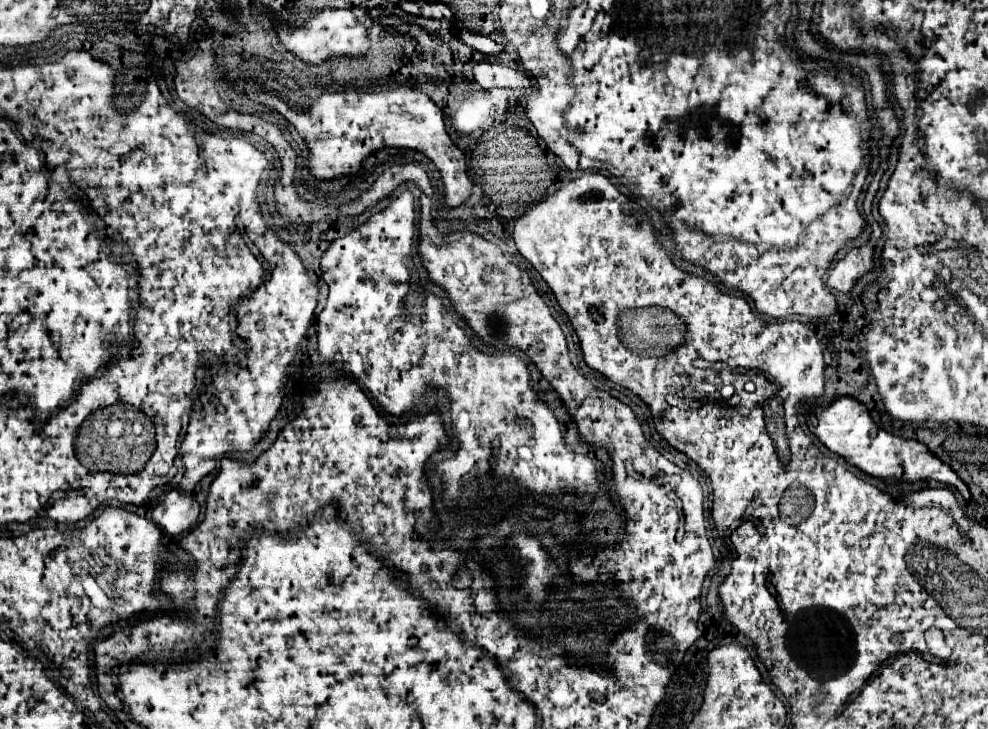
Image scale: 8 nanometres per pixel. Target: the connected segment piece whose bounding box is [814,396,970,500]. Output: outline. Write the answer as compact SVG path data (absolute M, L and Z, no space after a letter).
M848 396L838 398L832 402L828 408L818 408L816 410L816 428L814 434L818 440L832 452L840 454L848 464L858 466L862 472L866 472L872 478L878 480L888 480L888 482L916 482L916 480L938 480L948 486L954 486L964 500L970 500L970 492L966 484L956 476L956 472L942 464L928 448L916 440L902 440L898 436L892 436L878 428L868 410L858 402Z

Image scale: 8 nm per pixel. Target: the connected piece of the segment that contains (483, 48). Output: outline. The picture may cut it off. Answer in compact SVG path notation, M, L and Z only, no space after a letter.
M462 30L460 32L460 38L464 44L468 44L472 50L476 52L482 52L484 56L498 56L502 52L502 46L496 44L494 40L490 38L484 38L480 34L474 34L474 32L468 32L468 30Z

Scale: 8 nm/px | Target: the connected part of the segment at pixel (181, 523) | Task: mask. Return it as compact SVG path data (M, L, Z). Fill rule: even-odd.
M172 490L154 510L152 520L170 536L188 532L200 514L200 504L180 490Z

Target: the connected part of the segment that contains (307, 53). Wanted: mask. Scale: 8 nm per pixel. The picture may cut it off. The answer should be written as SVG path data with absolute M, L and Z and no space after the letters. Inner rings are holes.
M324 10L302 28L290 28L280 22L274 22L274 28L276 28L284 48L294 52L298 58L302 58L310 64L320 64L322 60L328 60L338 54L340 56L344 56L344 54L346 56L360 56L370 48L370 42L366 38L366 28L348 10Z

